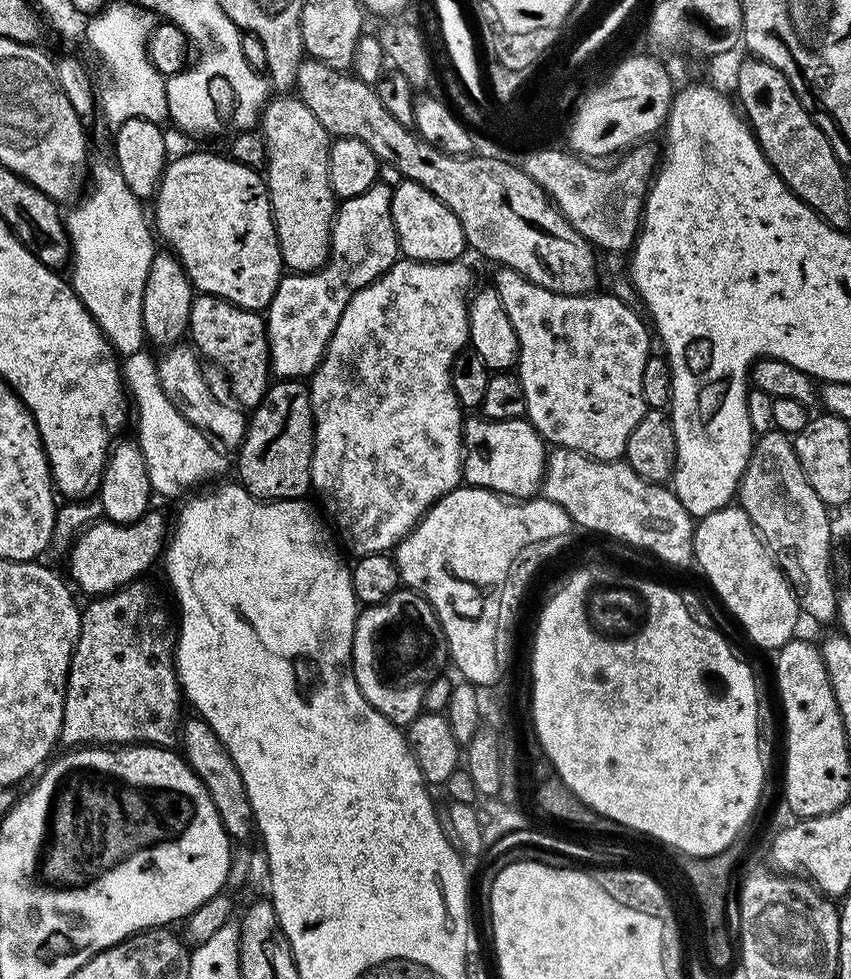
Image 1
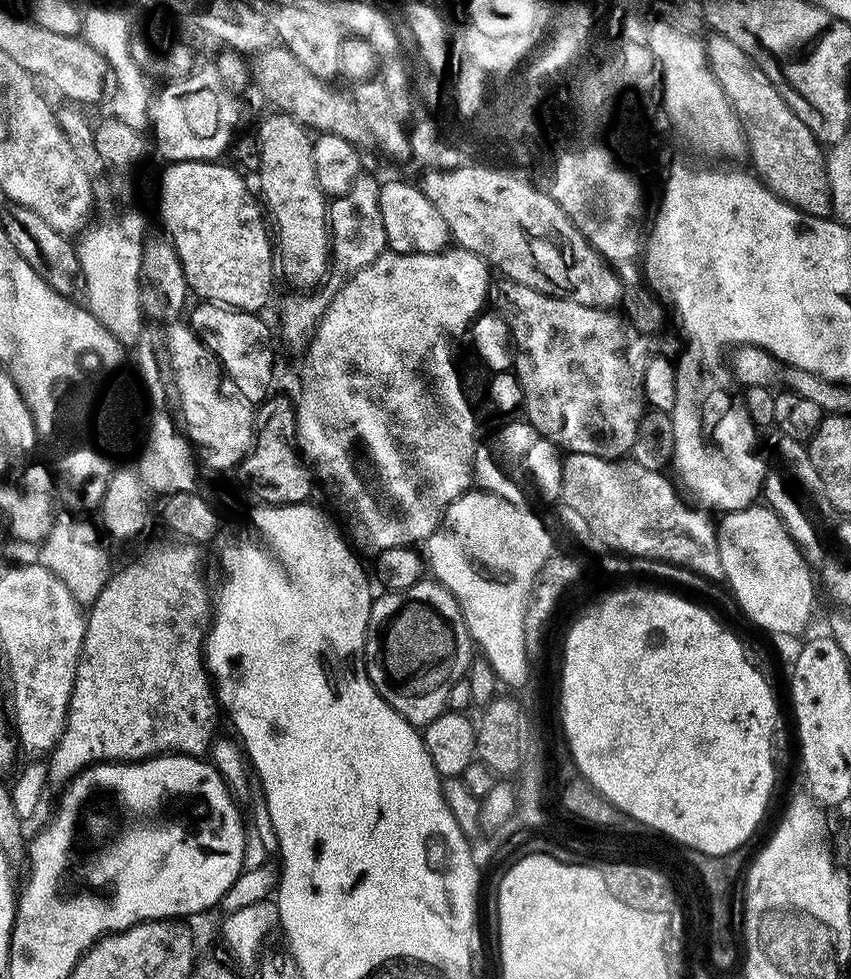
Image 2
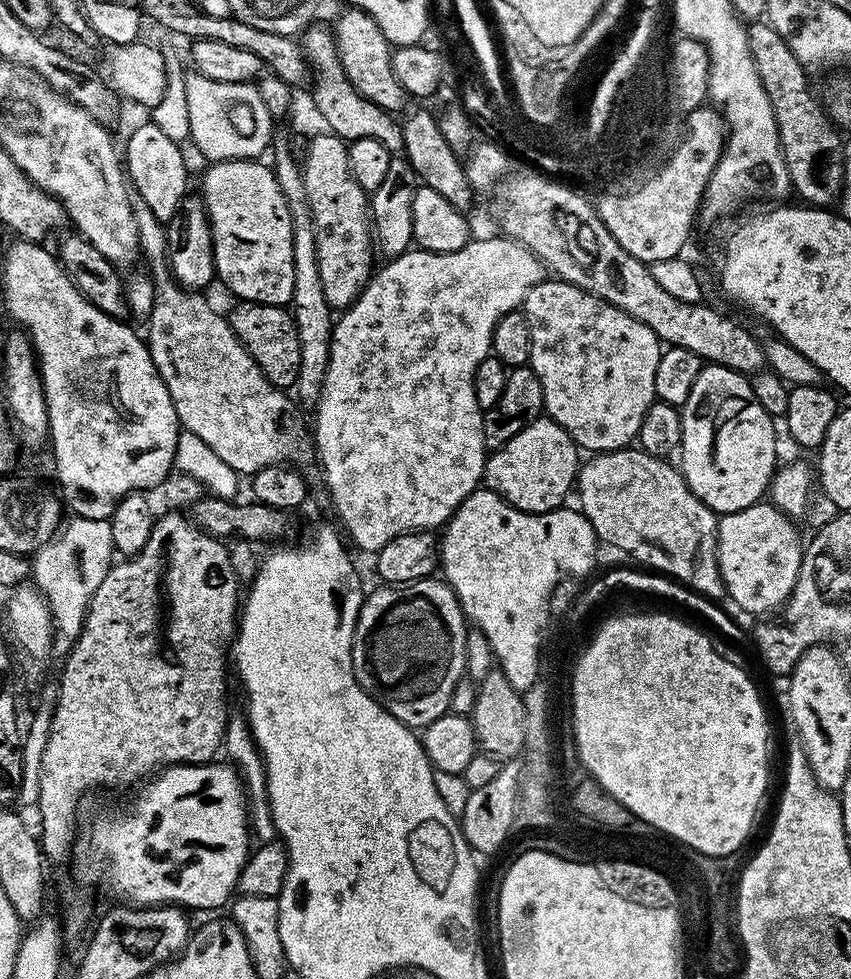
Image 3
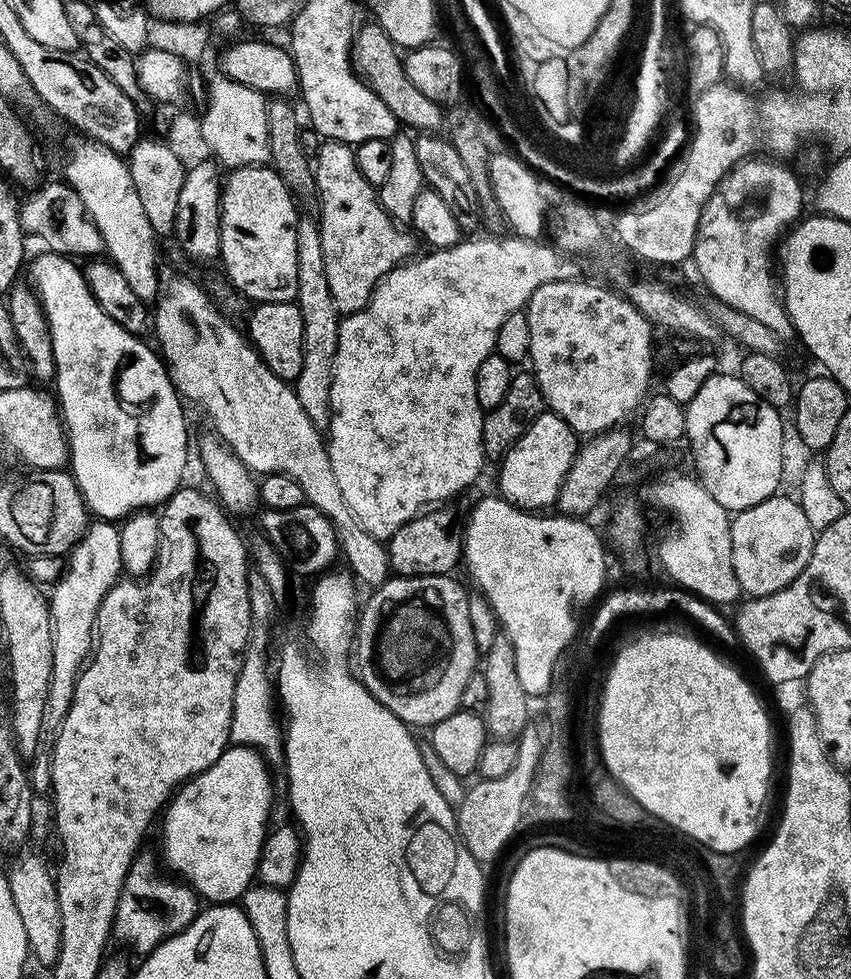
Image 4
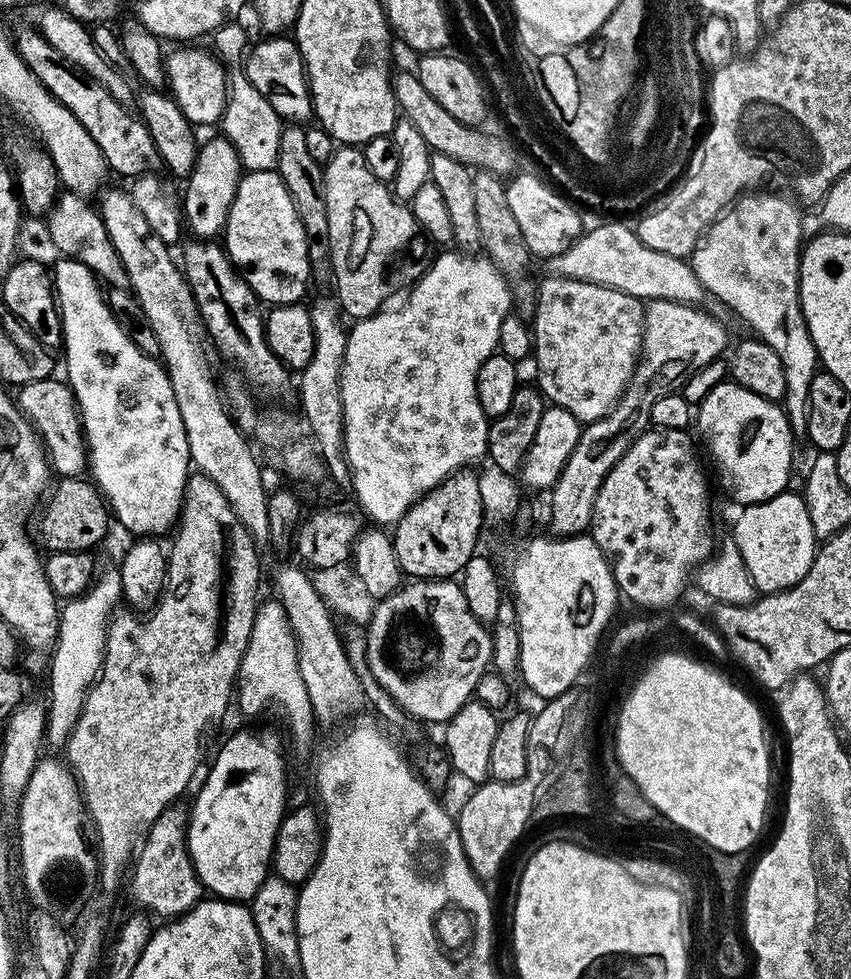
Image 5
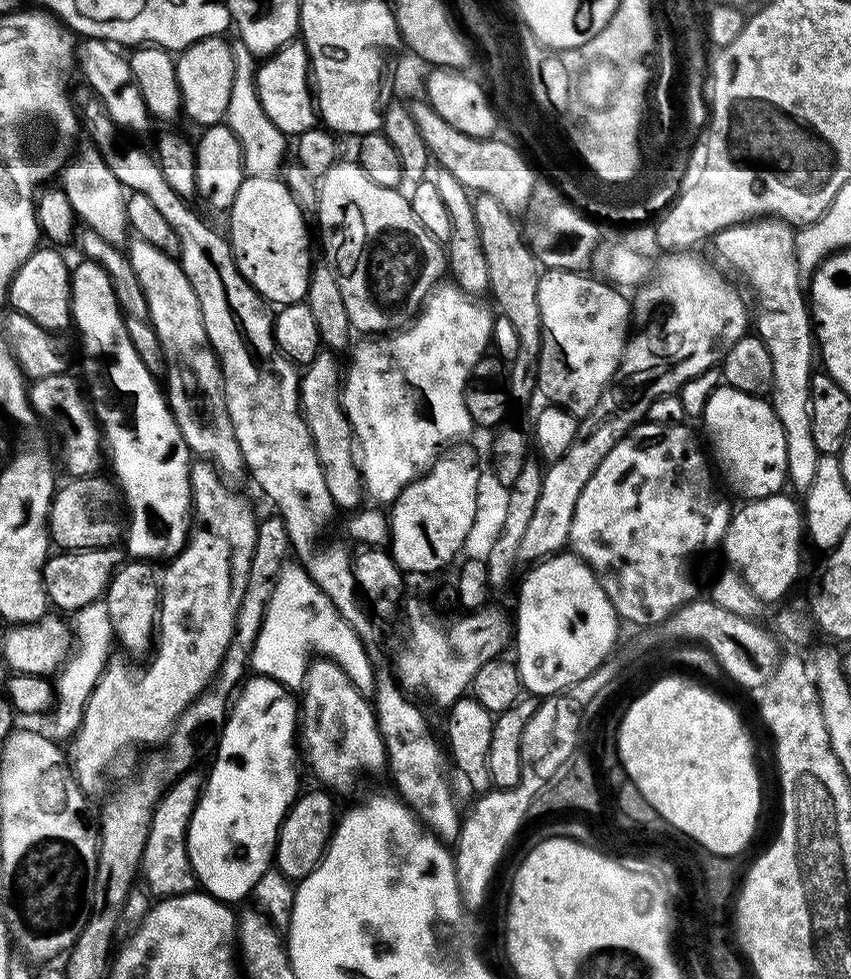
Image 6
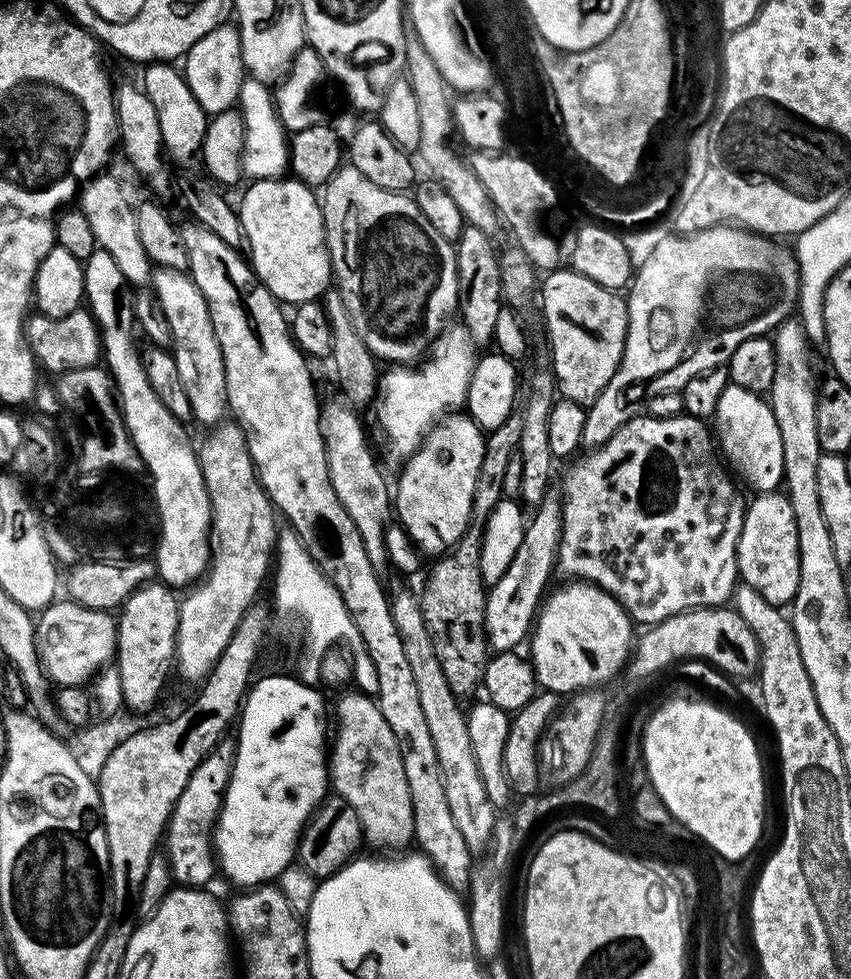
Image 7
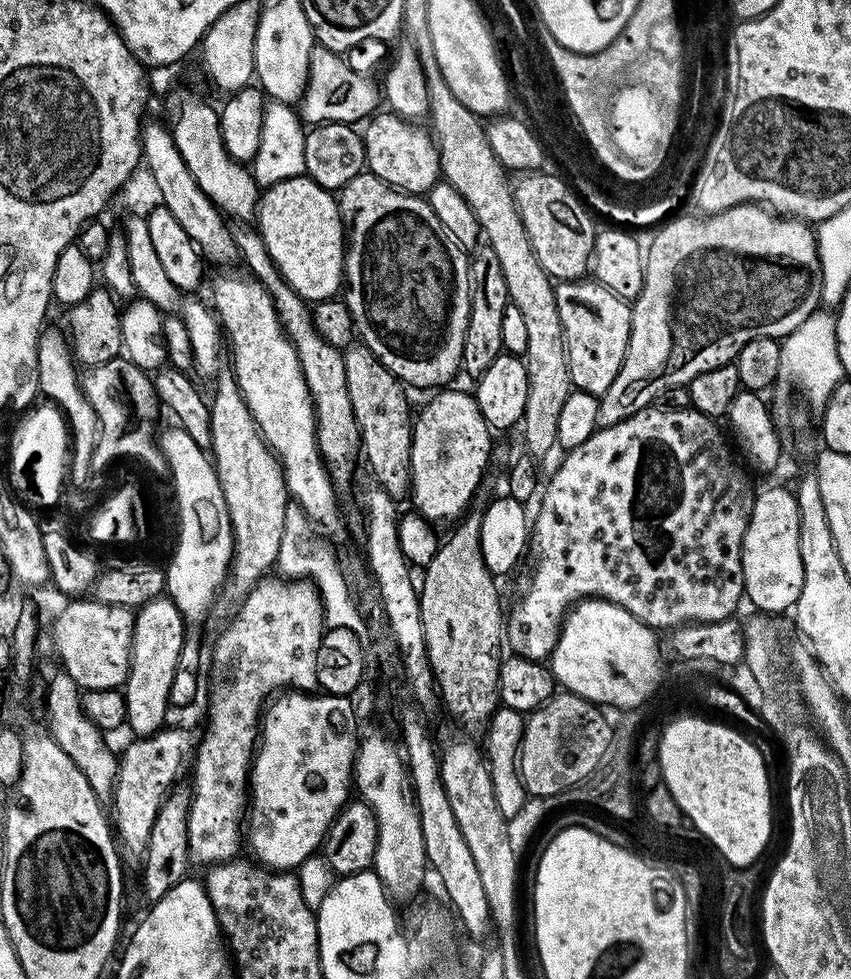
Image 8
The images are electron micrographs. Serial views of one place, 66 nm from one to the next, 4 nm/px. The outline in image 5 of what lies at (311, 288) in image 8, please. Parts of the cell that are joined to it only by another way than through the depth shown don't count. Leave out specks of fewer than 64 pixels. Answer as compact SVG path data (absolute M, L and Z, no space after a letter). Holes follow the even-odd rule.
M276 170L248 172L241 175L240 186L228 215L226 231L222 236L226 252L237 269L248 271L246 281L256 296L268 306L299 304L308 292L308 279L312 276L312 260L308 257L310 233L304 228L295 198L284 185Z

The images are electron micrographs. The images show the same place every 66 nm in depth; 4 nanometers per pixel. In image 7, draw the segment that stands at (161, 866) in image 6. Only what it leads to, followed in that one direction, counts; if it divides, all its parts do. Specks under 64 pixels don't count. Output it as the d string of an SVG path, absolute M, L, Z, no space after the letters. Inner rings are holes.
M219 745L217 751L206 757L195 768L186 788L177 798L165 829L164 847L173 877L184 886L204 886L213 872L216 862L211 843L211 832L220 811L225 786L231 772L231 747Z

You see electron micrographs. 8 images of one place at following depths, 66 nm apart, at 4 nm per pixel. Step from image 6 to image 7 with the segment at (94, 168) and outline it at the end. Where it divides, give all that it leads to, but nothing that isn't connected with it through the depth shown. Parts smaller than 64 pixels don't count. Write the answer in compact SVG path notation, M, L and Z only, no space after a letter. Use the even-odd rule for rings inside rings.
M101 174L95 177L83 189L78 200L79 207L82 209L85 218L90 222L93 234L96 236L97 245L113 255L125 281L129 285L144 283L147 285L153 279L154 265L148 259L148 254L142 244L142 238L138 236L133 205L128 205L128 200L124 197L119 182L108 175Z

